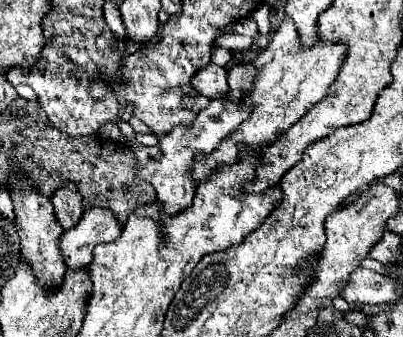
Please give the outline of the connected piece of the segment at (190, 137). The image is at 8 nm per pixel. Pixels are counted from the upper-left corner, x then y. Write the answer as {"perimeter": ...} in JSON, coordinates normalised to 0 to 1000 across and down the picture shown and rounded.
{"perimeter":[[[526,294],[516,306],[516,323],[501,323],[486,341],[486,359],[476,371],[437,371],[437,383],[427,383],[427,395],[417,395],[417,407],[402,407],[397,424],[382,436],[347,430],[342,418],[313,418],[313,430],[337,460],[342,525],[377,543],[377,555],[387,567],[387,596],[397,602],[407,638],[437,638],[437,632],[467,620],[467,608],[476,608],[476,585],[486,567],[486,549],[476,549],[481,537],[471,519],[476,466],[491,448],[526,454],[536,442],[536,430],[546,430],[546,418],[556,407],[566,407],[566,395],[576,395],[576,383],[586,383],[605,353],[615,353],[615,341],[620,341],[615,312],[600,312],[591,300]]]}

